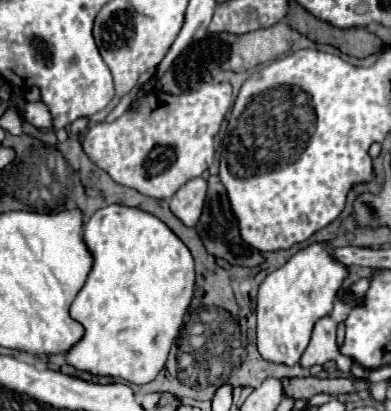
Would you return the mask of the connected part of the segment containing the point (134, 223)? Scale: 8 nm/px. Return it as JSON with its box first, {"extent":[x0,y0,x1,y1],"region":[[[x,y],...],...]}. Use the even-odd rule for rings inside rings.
{"extent":[65,205,195,385],"region":[[[109,205],[93,213],[83,231],[85,245],[93,255],[91,273],[71,305],[71,317],[85,327],[85,333],[69,353],[65,353],[67,365],[77,371],[85,371],[99,377],[113,377],[135,385],[151,383],[163,369],[171,343],[179,335],[183,317],[189,309],[195,271],[193,257],[181,239],[157,217],[123,205]]]}

